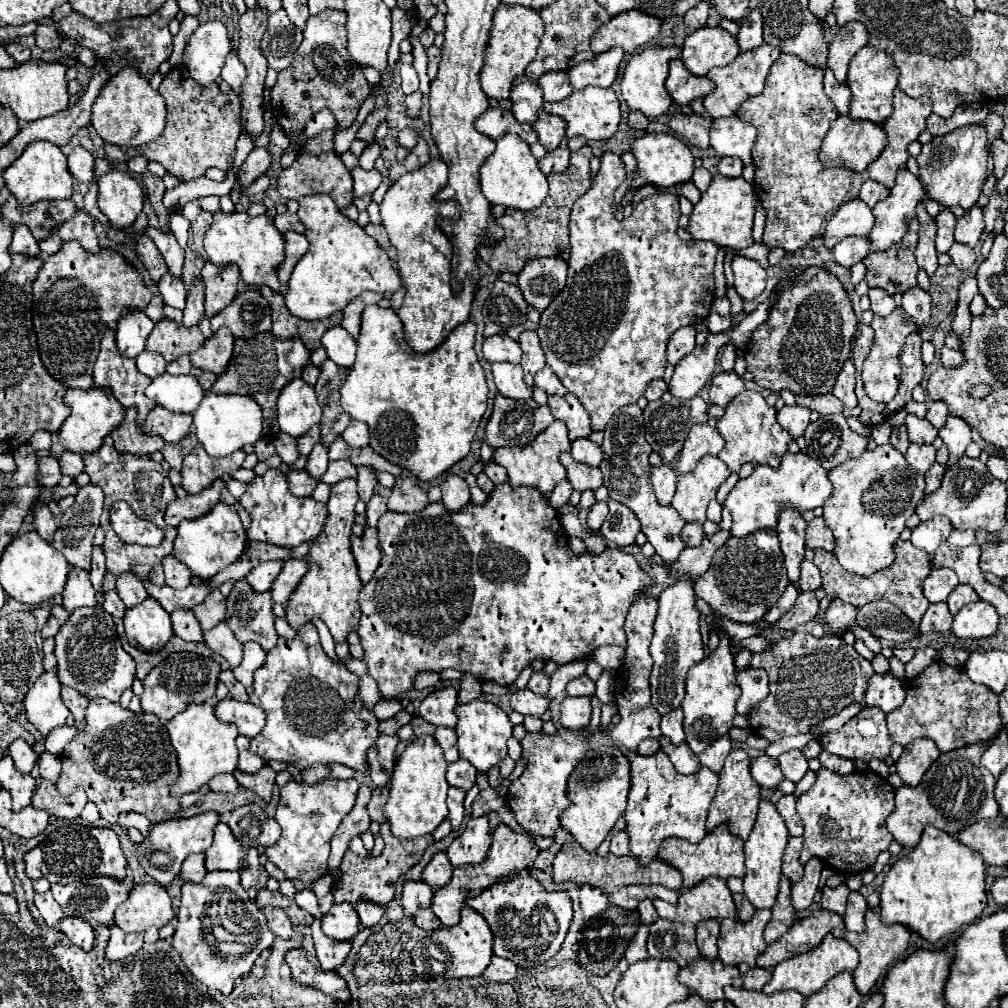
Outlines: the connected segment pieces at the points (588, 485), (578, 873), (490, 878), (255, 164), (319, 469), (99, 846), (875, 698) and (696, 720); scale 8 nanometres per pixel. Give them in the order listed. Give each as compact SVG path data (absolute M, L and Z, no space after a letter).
M569 452L561 454L561 462L563 462L565 470L567 470L567 480L573 484L575 490L579 490L579 492L597 490L603 484L603 476L601 476L599 468L575 462Z
M569 842L561 848L561 852L553 860L553 880L555 882L575 882L577 886L593 886L599 888L605 894L613 894L615 890L631 884L661 884L669 890L679 890L681 888L681 876L671 868L669 864L663 864L663 860L655 858L649 866L641 866L633 858L615 858L613 854L607 854L605 858L593 858L589 852L585 852L577 842Z
M499 824L497 830L493 832L493 844L491 844L491 850L489 850L485 862L475 864L475 866L455 868L451 882L449 882L447 886L435 890L431 910L433 910L435 916L441 920L443 926L455 926L455 924L459 922L459 912L465 908L467 898L477 896L479 892L487 890L491 884L503 882L505 878L509 878L509 876L513 876L513 874L517 874L517 872L521 872L521 870L531 868L531 864L533 864L533 860L537 858L539 852L541 852L541 850L537 848L537 844L535 844L529 836L517 834L517 832L511 830L507 824Z
M253 148L253 152L247 156L247 160L243 162L241 170L239 170L239 178L241 178L241 188L249 186L259 174L265 174L271 166L271 152L267 148Z
M315 444L313 450L311 450L311 454L307 456L305 472L309 476L313 476L315 480L319 480L323 476L323 472L327 470L327 464L329 464L329 460L327 460L327 448L321 446L321 444Z
M63 826L53 830L43 846L35 846L25 854L25 874L31 880L47 878L53 882L71 882L87 876L111 876L115 880L125 880L127 862L119 846L119 836L109 828L85 828L85 826Z
M891 672L889 674L873 674L869 678L869 686L865 692L865 704L875 706L889 714L891 710L899 708L905 700L905 682L897 680Z
M722 630L717 632L719 636L719 648L715 652L709 652L709 656L705 656L699 664L695 664L689 674L687 674L687 682L685 682L685 698L681 702L685 720L683 720L683 728L685 728L685 736L687 736L687 744L695 754L701 754L711 742L715 742L717 738L729 734L729 730L733 728L733 718L735 718L735 702L741 696L741 688L735 684L735 668L733 668L733 654L729 650L729 636Z

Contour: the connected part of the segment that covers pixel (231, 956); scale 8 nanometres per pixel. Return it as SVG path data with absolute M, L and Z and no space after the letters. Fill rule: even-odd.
M209 872L201 884L207 892L203 892L199 884L183 884L183 896L177 914L179 924L171 944L179 952L187 970L199 982L207 984L209 988L217 988L221 994L231 994L235 980L251 972L261 952L271 948L275 934L269 932L263 912L251 902L243 902L235 910L221 912L221 906L225 908L225 900L249 900L247 894L243 894L237 872ZM203 896L207 904L203 904Z

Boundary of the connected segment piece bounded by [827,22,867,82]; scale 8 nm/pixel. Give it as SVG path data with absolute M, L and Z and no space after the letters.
M849 22L847 26L839 28L835 38L829 44L827 68L833 70L837 82L847 80L847 68L851 58L857 54L859 48L867 44L867 28L859 22Z

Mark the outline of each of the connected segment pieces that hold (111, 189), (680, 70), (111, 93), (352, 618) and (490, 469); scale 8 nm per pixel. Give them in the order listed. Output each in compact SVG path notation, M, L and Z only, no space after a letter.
M113 170L99 180L99 210L109 218L113 230L131 226L143 210L141 186L121 170Z
M673 60L669 66L669 78L665 82L665 88L675 104L687 106L687 104L691 104L691 100L705 98L707 94L711 94L715 84L709 78L693 76L681 64L681 60Z
M121 68L101 88L91 108L91 124L97 130L97 134L109 144L141 146L155 140L163 132L165 114L165 100L157 90L151 88L149 80L135 72L135 68Z
M343 480L331 486L331 496L327 502L327 512L329 512L327 520L323 524L321 534L315 538L313 546L307 552L309 570L285 606L285 618L293 630L299 630L299 626L307 624L313 616L319 616L327 624L335 642L345 642L347 634L353 632L359 624L361 612L359 612L357 598L363 588L363 582L357 576L357 564L349 542L351 526L355 518L353 508L357 500L359 496L357 496L355 480Z
M487 462L483 472L491 478L493 484L503 484L503 482L507 480L507 472L505 472L505 468L499 466L499 464L495 464L495 462Z

